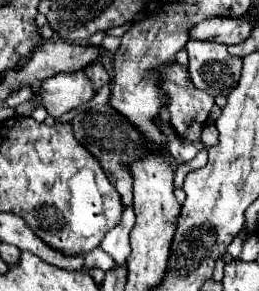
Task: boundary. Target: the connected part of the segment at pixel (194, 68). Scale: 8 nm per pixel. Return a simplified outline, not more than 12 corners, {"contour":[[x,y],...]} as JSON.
{"contour":[[189,41],[195,87],[213,97],[237,87],[243,59],[223,43]]}

